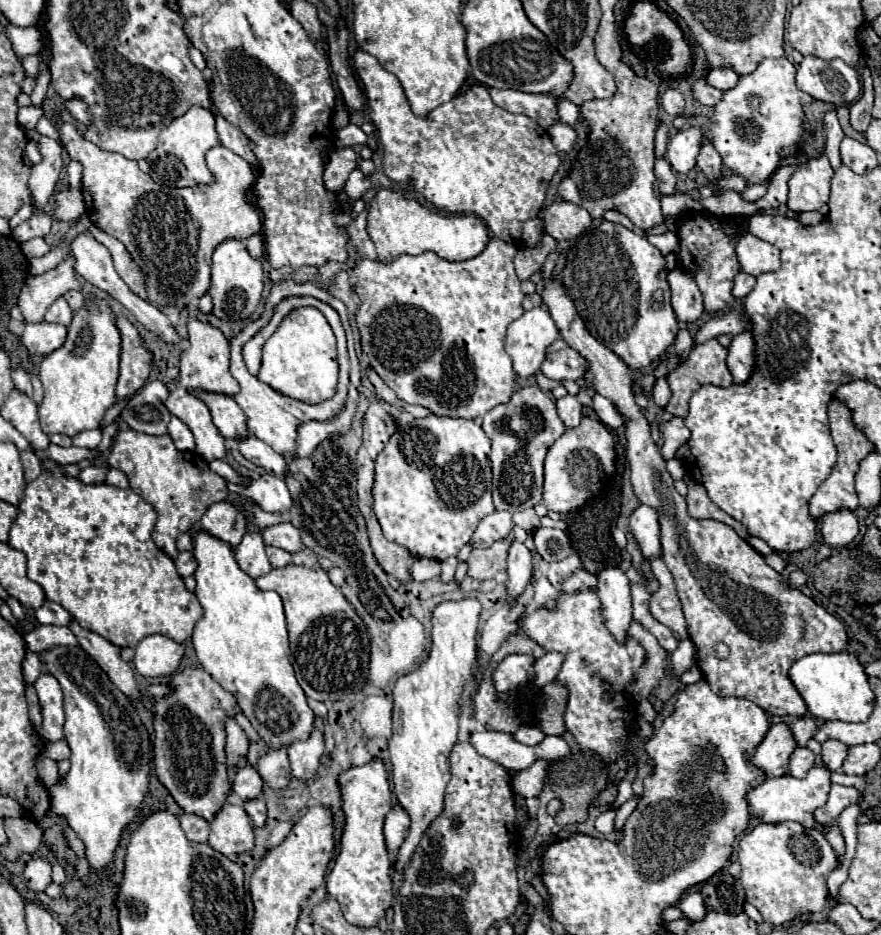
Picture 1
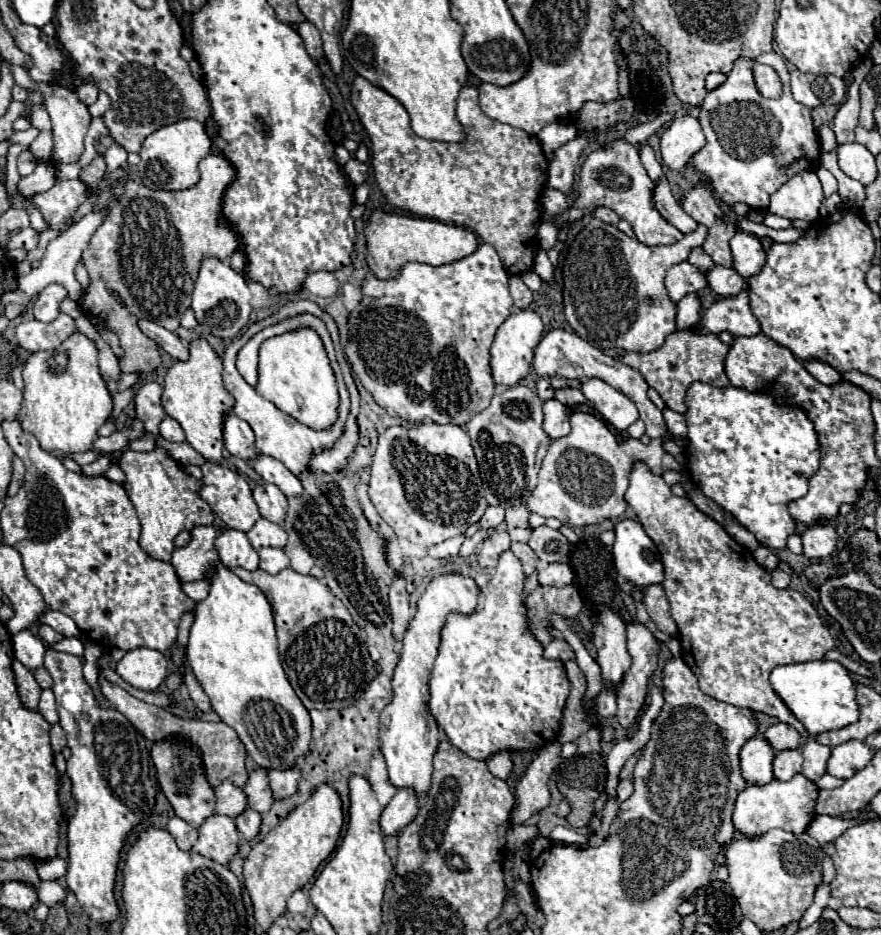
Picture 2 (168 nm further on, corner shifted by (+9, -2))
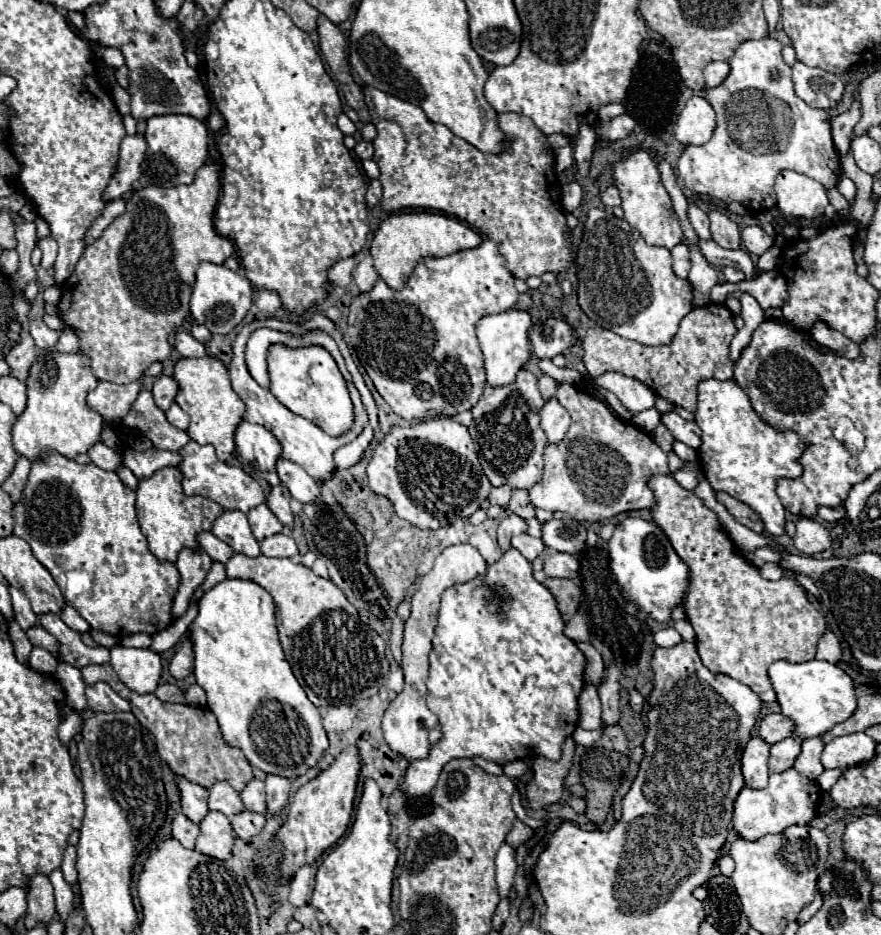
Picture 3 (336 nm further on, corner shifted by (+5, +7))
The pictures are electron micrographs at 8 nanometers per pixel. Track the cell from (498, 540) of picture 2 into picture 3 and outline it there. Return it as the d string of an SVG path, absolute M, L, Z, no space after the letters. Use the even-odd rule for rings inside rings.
M507 515L501 523L499 523L499 529L497 529L497 541L499 541L499 547L503 549L503 551L507 551L509 547L511 547L511 537L513 537L513 531L517 531L517 533L525 533L527 531L527 525L525 525L525 521L521 519L521 517L517 517L517 515Z

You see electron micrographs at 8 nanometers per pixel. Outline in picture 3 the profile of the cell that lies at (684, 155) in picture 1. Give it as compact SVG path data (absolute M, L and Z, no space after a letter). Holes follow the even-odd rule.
M691 97L675 125L675 139L681 145L707 143L715 129L715 111L703 97Z

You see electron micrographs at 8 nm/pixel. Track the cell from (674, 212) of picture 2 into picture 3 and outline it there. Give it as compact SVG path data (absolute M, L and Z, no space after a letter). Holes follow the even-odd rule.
M689 203L689 223L693 225L695 233L701 237L701 239L711 239L711 233L709 233L709 219L707 219L707 213L701 211L695 203Z

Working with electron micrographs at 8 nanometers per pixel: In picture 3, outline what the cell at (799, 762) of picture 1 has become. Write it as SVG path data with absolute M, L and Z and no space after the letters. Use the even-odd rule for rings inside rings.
M795 737L783 739L775 745L771 745L771 757L769 757L769 771L771 773L781 773L793 767L795 759L801 753L801 741Z

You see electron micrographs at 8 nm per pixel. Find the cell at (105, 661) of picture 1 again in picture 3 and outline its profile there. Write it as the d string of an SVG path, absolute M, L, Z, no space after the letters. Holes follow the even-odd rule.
M110 664L89 665L81 668L81 673L86 685L93 685L97 681L107 681L115 693L131 703L133 715L139 719L143 727L147 727L155 735L155 745L161 759L171 767L173 773L183 775L191 783L199 783L203 787L213 787L217 781L229 781L235 791L241 791L251 779L251 765L245 759L243 751L237 747L229 747L225 739L221 739L221 727L217 717L209 709L191 707L191 705L175 705L163 703L153 693L137 695L129 691L114 672Z

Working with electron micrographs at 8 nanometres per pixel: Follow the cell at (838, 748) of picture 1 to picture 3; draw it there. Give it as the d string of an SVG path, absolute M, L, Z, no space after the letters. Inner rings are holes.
M811 737L803 741L803 751L795 761L795 769L809 777L809 779L817 779L823 773L823 765L821 765L821 751L825 747L823 737Z

